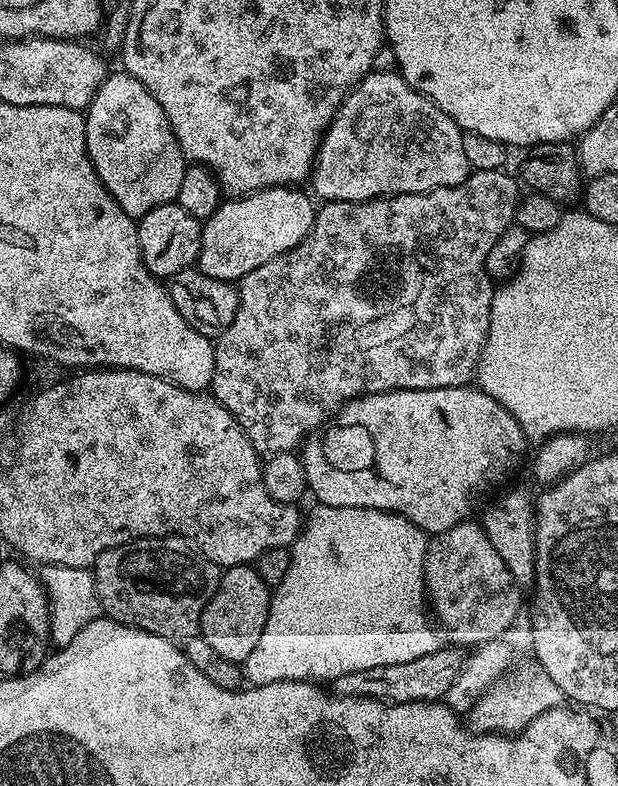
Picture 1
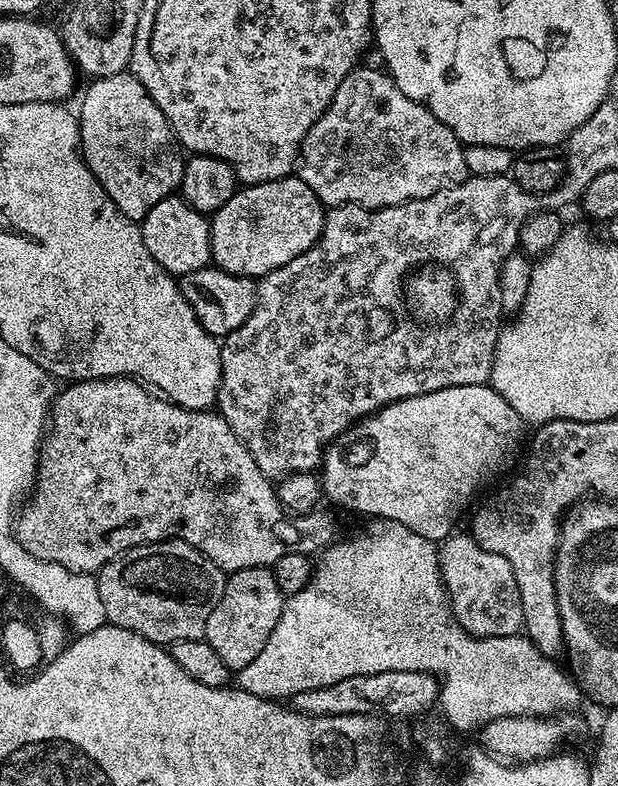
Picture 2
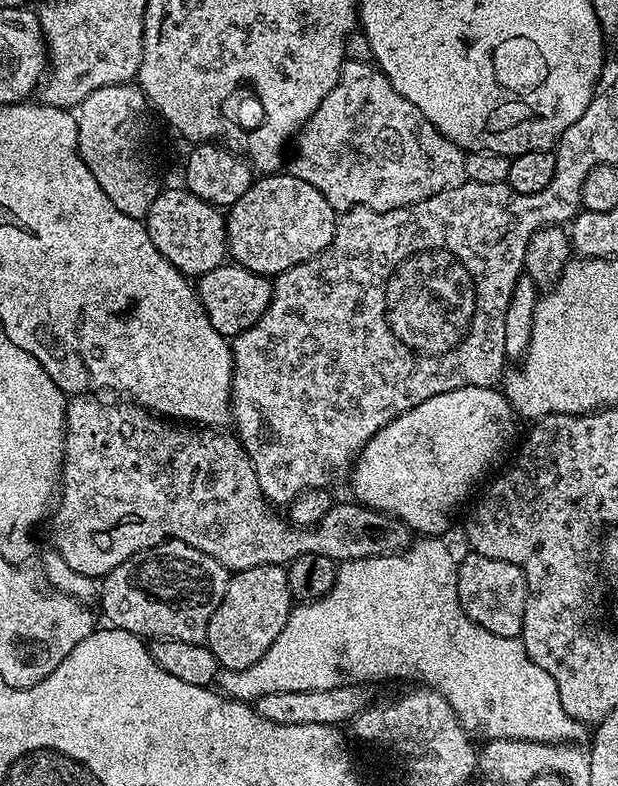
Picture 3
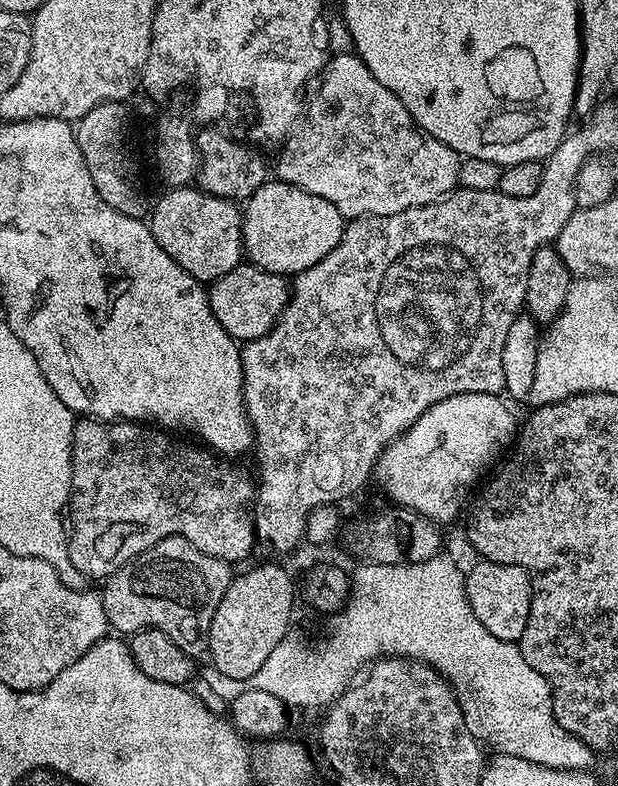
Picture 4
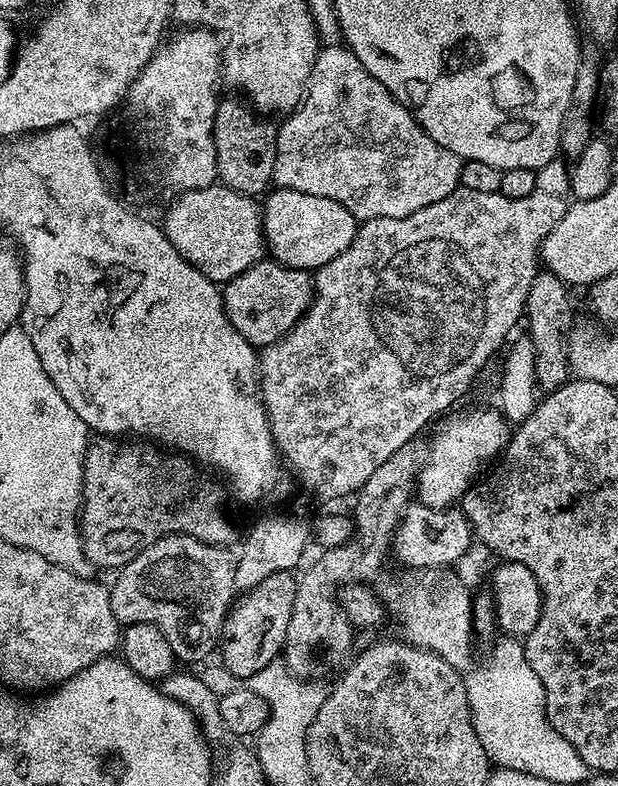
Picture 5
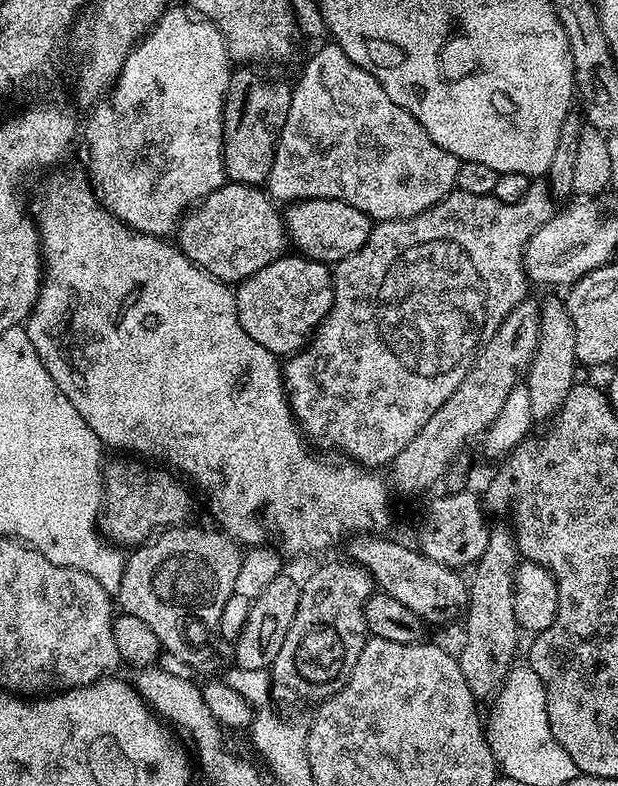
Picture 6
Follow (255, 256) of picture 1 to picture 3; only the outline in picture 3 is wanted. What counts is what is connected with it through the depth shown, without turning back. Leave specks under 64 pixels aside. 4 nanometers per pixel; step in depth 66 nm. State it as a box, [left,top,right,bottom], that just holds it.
[226,174,336,278]

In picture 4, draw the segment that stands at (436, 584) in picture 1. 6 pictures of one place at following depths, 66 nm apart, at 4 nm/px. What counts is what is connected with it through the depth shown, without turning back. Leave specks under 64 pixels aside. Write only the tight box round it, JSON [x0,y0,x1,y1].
[464,559,532,642]

